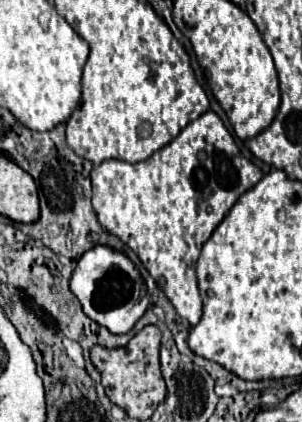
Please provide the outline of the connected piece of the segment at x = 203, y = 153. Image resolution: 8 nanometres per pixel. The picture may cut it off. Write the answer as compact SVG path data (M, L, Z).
M207 110L197 120L189 122L167 146L157 150L143 162L131 164L125 160L105 160L91 170L93 182L93 210L103 228L119 236L145 264L149 274L155 278L157 286L175 306L177 314L195 326L201 320L201 296L197 288L195 264L201 246L209 240L213 230L221 224L225 214L237 202L237 198L261 180L263 172L237 148L231 132L225 128L223 120Z

